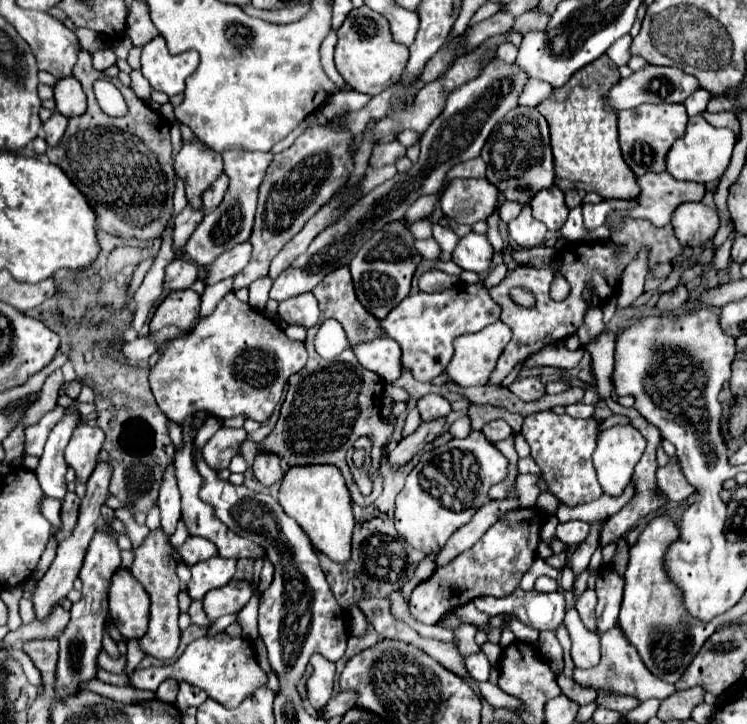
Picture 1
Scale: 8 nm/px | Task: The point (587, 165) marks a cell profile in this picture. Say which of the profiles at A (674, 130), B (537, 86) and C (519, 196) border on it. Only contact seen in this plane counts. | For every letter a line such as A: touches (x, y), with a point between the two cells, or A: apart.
A: touches (621, 149)
B: touches (545, 97)
C: touches (549, 142)

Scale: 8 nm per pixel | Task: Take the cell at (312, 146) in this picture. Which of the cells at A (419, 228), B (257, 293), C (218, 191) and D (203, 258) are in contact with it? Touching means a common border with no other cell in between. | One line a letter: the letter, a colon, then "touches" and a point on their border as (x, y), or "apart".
A: apart
B: touches (257, 279)
C: apart
D: touches (257, 197)

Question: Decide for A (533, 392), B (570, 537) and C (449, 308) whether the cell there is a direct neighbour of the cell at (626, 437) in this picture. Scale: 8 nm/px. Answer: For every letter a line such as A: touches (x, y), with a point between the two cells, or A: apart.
A: apart
B: apart
C: apart

